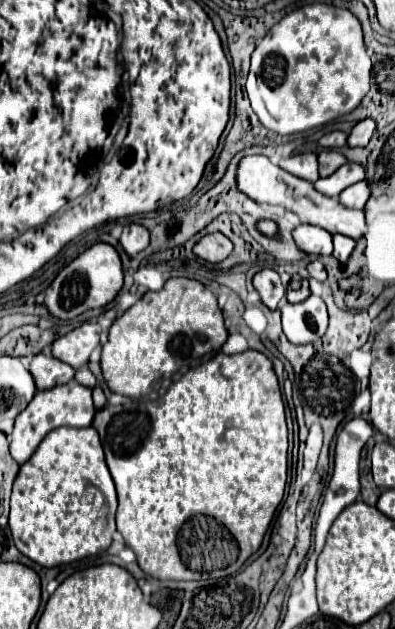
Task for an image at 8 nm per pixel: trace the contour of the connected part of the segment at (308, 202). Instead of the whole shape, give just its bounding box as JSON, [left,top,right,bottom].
[235,155,365,239]

